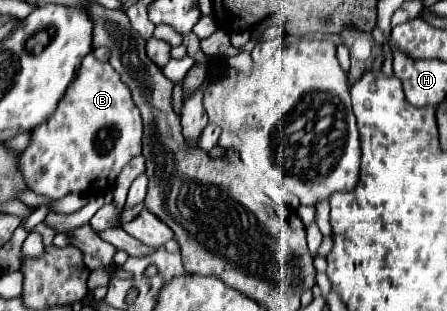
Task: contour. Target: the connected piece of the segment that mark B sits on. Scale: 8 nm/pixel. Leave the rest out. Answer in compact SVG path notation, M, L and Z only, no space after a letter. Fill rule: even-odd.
M87 54L81 62L79 74L67 88L57 110L47 122L31 130L29 146L19 154L19 172L27 182L27 188L49 200L61 200L67 194L113 188L121 168L137 154L141 154L143 124L137 106L131 100L129 88L121 82L119 74L109 62L99 62L93 54Z

